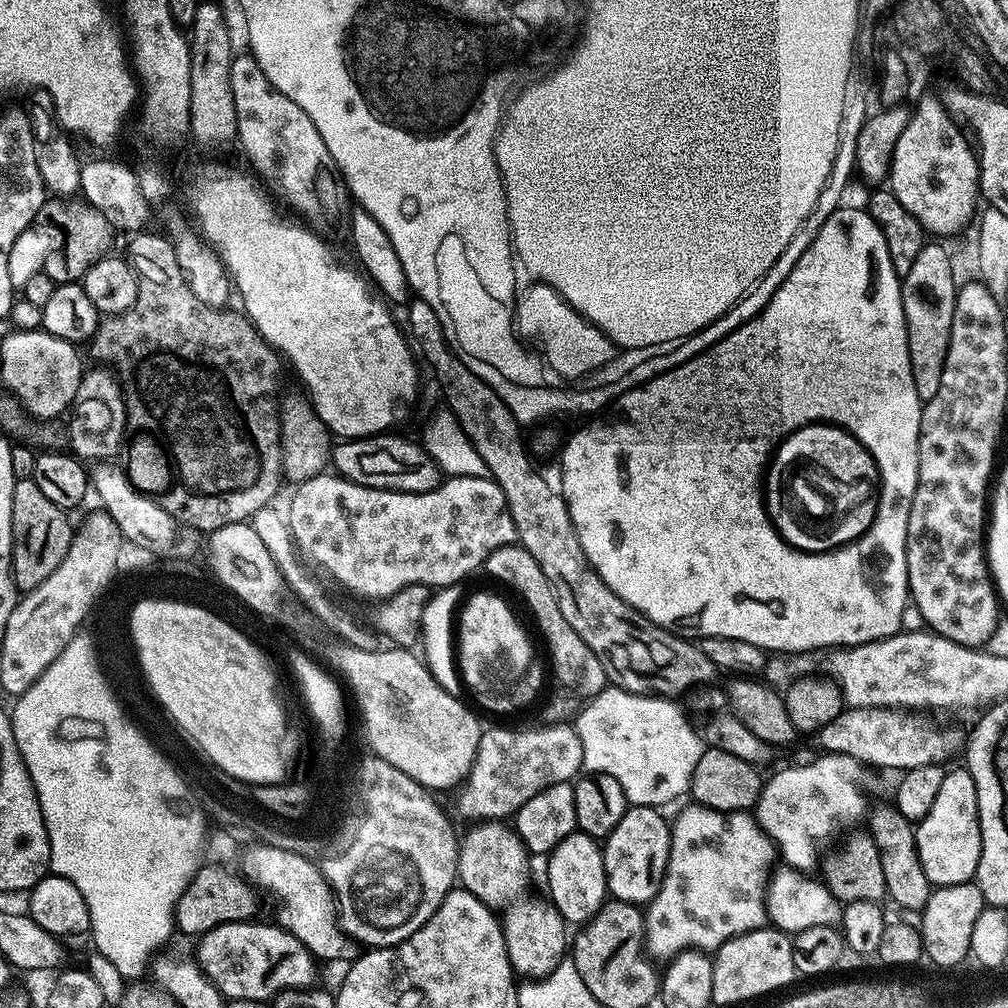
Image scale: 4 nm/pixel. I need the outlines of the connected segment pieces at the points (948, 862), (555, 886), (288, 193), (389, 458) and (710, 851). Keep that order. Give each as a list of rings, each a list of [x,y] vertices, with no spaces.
[[[960,766],[945,771],[942,787],[934,797],[934,806],[930,806],[930,814],[915,825],[917,858],[921,860],[922,870],[932,886],[954,886],[969,883],[976,875],[982,838],[980,837],[980,819],[978,818],[978,794],[974,786],[974,778],[967,767]]]
[[[575,831],[547,857],[548,860],[548,892],[550,903],[560,911],[560,916],[569,925],[583,926],[596,915],[609,895],[604,869],[604,853],[601,845],[593,837],[582,831]]]
[[[251,54],[233,55],[230,90],[234,94],[236,111],[235,139],[240,140],[244,147],[245,157],[253,161],[255,156],[284,156],[284,164],[276,164],[276,168],[280,168],[280,176],[284,176],[284,183],[278,188],[285,198],[293,200],[312,220],[343,217],[350,204],[350,192],[336,165],[332,163],[326,142],[322,142],[322,134],[318,134],[318,128],[314,122],[310,122],[306,110],[302,110],[298,102],[286,98],[286,94],[272,85],[262,66],[258,66],[255,56]]]
[[[392,435],[361,436],[337,443],[330,453],[335,475],[367,488],[384,488],[388,492],[429,492],[440,485],[441,470],[425,448],[417,441],[415,444],[404,436]]]
[[[695,802],[689,803],[689,808],[684,808],[676,816],[676,821],[671,821],[672,841],[670,842],[670,858],[666,866],[664,881],[660,887],[660,893],[651,900],[646,908],[646,928],[650,933],[650,948],[652,944],[651,955],[664,956],[671,958],[678,953],[692,950],[715,950],[721,948],[726,940],[740,936],[743,932],[753,932],[755,928],[765,927],[768,920],[768,908],[766,905],[766,888],[769,875],[774,867],[774,861],[778,853],[772,843],[772,839],[760,829],[760,823],[756,820],[755,815],[748,812],[719,812],[713,808],[707,808]]]

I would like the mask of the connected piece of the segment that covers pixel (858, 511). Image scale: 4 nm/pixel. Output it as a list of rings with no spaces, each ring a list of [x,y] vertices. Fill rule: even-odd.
[[[816,416],[816,420],[804,420],[804,424],[788,428],[784,436],[772,436],[764,460],[752,464],[752,488],[760,496],[760,512],[764,512],[768,528],[772,528],[772,536],[788,552],[804,556],[808,551],[825,552],[851,544],[866,530],[876,528],[880,508],[884,508],[884,464],[864,444],[864,436],[856,436],[856,428],[848,428],[840,420],[828,420],[828,416]]]

